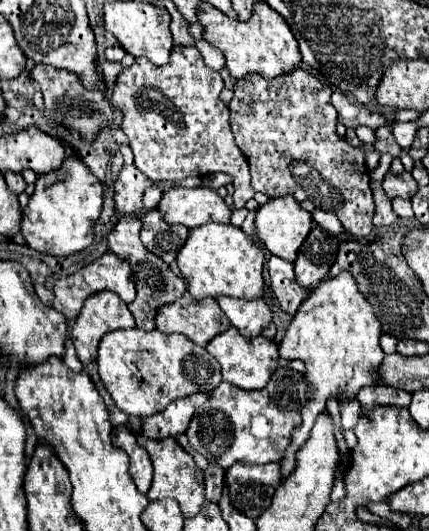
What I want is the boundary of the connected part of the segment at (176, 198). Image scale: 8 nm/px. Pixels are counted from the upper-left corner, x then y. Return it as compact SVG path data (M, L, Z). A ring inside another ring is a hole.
M174 186L170 188L158 206L162 218L170 224L184 224L188 228L202 226L206 222L230 222L230 208L212 188Z

